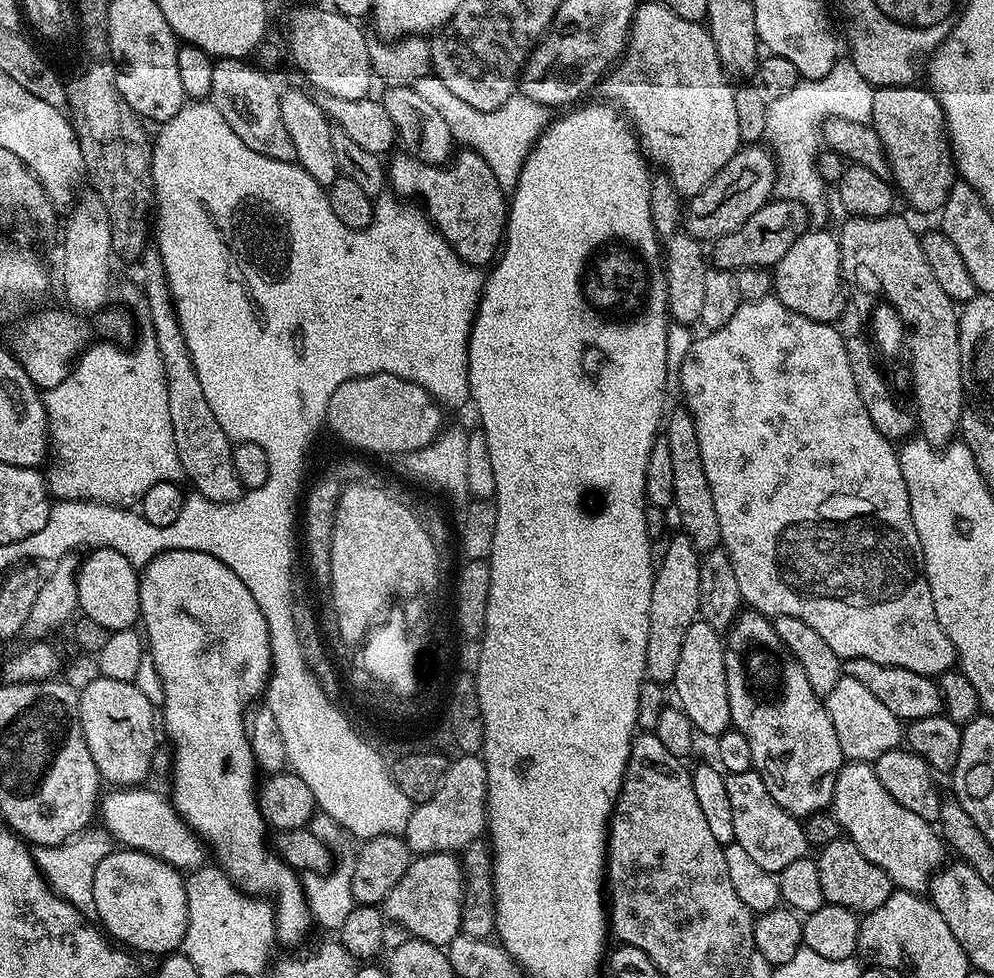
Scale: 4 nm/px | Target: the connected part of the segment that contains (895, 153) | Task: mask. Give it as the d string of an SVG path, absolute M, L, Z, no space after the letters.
M901 86L876 88L870 124L884 144L894 184L904 191L908 204L920 212L939 213L952 185L957 183L958 169L944 118L944 107L935 92L927 87Z

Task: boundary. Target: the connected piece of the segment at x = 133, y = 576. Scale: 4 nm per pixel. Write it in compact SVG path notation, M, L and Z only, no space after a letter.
M94 548L87 553L89 556L79 561L76 573L76 602L79 611L85 617L98 622L99 626L108 628L109 632L120 632L131 629L141 619L140 615L140 577L137 569L118 553L108 548Z

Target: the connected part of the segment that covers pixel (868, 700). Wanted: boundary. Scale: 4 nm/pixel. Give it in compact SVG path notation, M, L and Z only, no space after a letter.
M850 674L841 675L840 681L826 694L826 707L834 722L840 748L852 762L875 762L892 748L901 747L902 721L879 700L865 684Z

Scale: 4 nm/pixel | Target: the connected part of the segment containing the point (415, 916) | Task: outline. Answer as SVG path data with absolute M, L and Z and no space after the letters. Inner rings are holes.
M455 851L417 855L406 874L402 874L402 882L384 899L382 908L387 919L401 924L406 933L437 946L447 946L462 932L465 887L464 866ZM414 886L422 888L422 894L420 890L416 894Z

